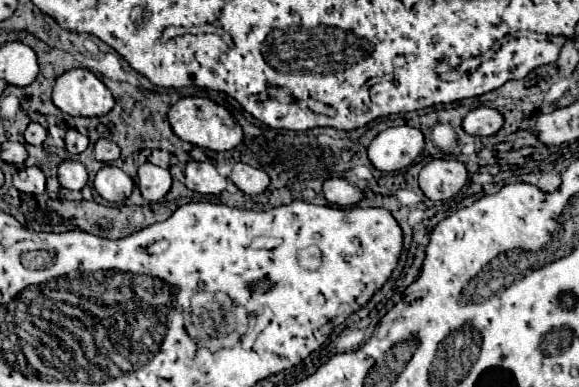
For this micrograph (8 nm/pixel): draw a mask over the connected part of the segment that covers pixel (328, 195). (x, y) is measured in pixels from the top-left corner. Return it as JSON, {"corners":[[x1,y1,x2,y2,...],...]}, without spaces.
{"corners":[[327,179,323,183,323,195,329,203,341,207,351,207,357,205,361,199,365,199,363,191,359,187,349,185,345,179]]}

